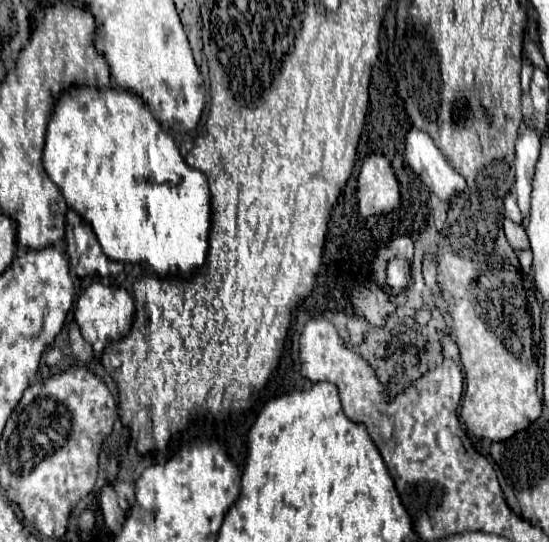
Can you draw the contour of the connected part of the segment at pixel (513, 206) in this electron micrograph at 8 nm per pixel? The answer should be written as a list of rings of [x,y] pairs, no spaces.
[[[513,193],[505,199],[505,215],[517,225],[521,225],[521,221],[523,221],[523,215],[521,215],[521,211],[517,207],[517,201],[513,201]]]

